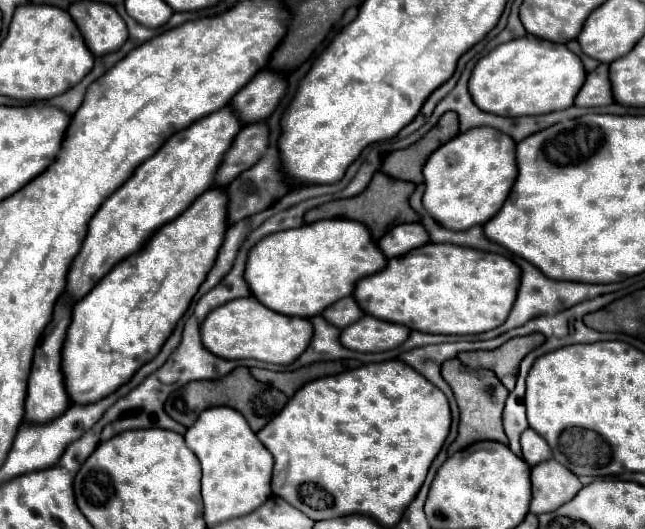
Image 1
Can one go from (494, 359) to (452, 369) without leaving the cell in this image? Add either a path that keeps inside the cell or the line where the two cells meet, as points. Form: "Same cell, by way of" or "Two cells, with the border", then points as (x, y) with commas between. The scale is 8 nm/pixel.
Two cells, with the border (458, 356), (465, 366), (476, 369), (483, 367), (492, 370), (508, 392)

